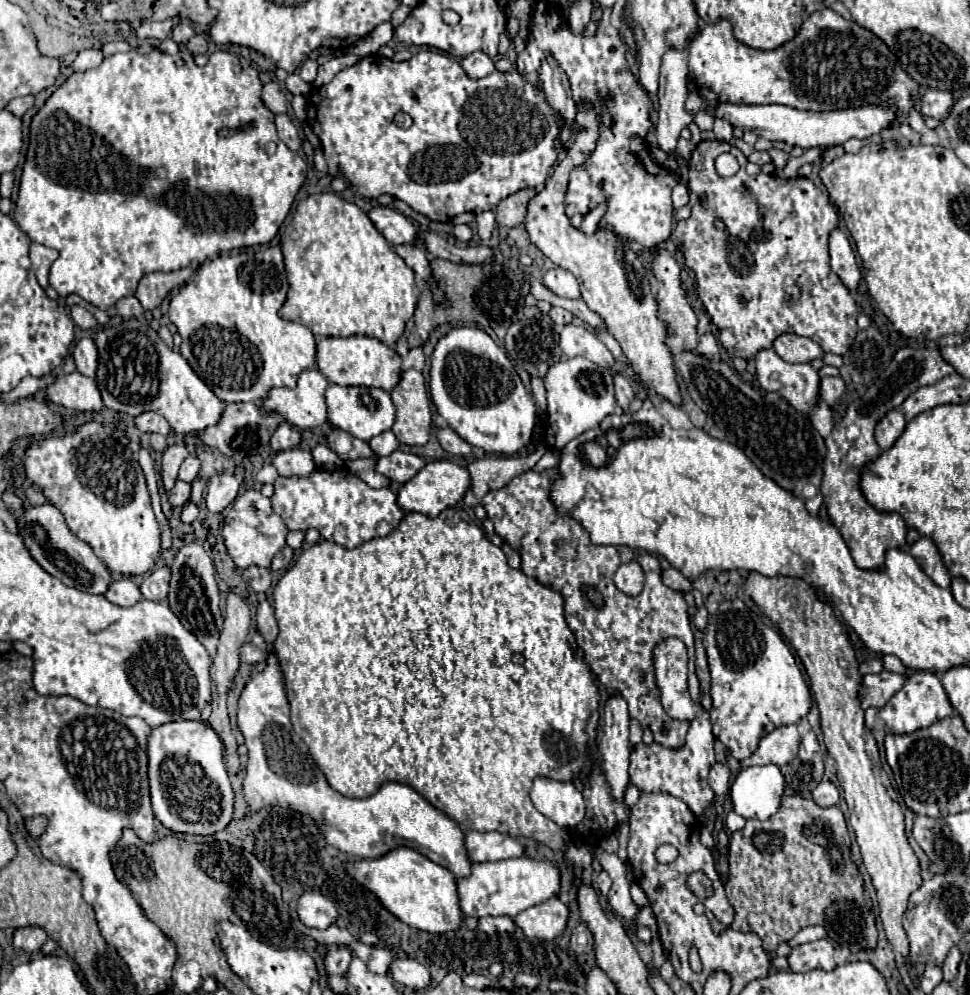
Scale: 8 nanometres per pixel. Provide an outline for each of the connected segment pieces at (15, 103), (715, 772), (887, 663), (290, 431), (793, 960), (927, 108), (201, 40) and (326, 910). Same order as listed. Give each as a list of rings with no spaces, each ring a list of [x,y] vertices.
[[[32,95],[16,97],[16,99],[12,99],[12,101],[6,105],[6,111],[14,113],[16,117],[22,117],[22,115],[32,107],[32,103],[34,103],[34,97],[32,97]]]
[[[714,763],[712,769],[710,769],[710,775],[708,775],[708,783],[710,783],[710,787],[714,789],[714,793],[718,797],[728,793],[728,781],[730,781],[730,769],[728,769],[728,765]]]
[[[884,655],[882,657],[882,663],[884,663],[884,669],[886,671],[894,671],[894,673],[906,673],[906,667],[902,665],[902,661],[898,657],[892,657],[892,655]]]
[[[282,423],[282,425],[276,429],[276,433],[272,435],[272,439],[270,439],[270,447],[272,447],[274,451],[280,451],[280,449],[284,451],[284,449],[298,447],[300,441],[302,441],[300,431],[294,429],[294,427],[288,425],[288,423]]]
[[[818,939],[818,941],[794,947],[788,961],[790,961],[790,969],[800,973],[806,973],[812,969],[832,971],[836,967],[834,947],[828,939]]]
[[[930,89],[922,95],[922,115],[926,115],[926,117],[934,117],[934,119],[942,121],[944,117],[948,117],[952,105],[954,105],[954,99],[952,99],[950,91]]]
[[[194,35],[188,43],[186,43],[188,51],[198,55],[198,53],[206,53],[208,51],[208,39],[204,35]]]
[[[314,891],[300,895],[296,911],[298,911],[300,921],[314,929],[330,927],[338,915],[334,901],[330,901],[322,893],[314,893]]]

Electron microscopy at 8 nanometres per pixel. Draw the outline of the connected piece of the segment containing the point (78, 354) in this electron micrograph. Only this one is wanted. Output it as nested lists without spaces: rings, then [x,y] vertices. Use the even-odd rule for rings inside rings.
[[[84,337],[74,347],[74,363],[76,369],[86,377],[96,377],[96,365],[98,365],[98,351],[94,345],[94,339]]]

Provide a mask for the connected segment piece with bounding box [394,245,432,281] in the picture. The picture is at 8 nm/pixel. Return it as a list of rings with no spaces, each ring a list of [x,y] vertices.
[[[396,245],[394,251],[406,261],[406,265],[410,269],[414,269],[414,273],[422,279],[432,279],[432,271],[430,271],[430,261],[426,257],[426,251],[420,249],[418,245]]]

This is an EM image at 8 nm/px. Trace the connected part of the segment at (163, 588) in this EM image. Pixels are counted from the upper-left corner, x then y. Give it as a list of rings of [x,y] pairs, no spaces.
[[[158,567],[142,581],[142,595],[150,601],[164,601],[169,592],[171,572],[168,567]]]

